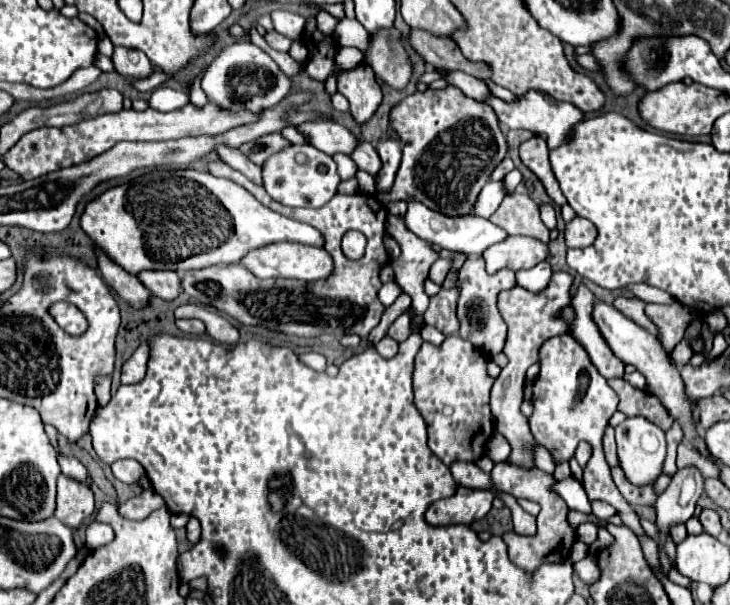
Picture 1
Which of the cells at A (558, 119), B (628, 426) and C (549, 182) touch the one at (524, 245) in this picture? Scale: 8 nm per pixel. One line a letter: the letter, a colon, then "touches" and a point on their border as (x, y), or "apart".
A: apart
B: apart
C: apart

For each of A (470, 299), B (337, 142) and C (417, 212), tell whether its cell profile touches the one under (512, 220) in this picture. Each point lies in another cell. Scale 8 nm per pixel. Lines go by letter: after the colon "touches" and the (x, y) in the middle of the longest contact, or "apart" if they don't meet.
A: apart
B: apart
C: touches (496, 225)

